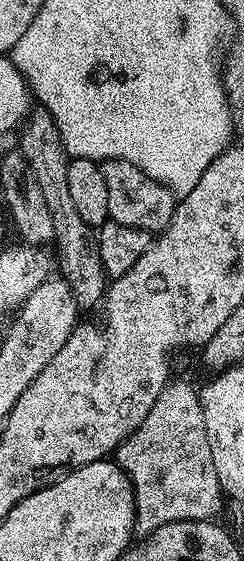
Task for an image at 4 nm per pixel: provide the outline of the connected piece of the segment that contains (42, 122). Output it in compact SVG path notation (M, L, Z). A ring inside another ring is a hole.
M40 107L31 114L30 120L19 130L20 145L18 151L26 159L34 179L38 179L38 188L46 199L46 207L50 207L50 215L54 219L54 241L60 244L58 265L64 268L63 280L74 291L77 306L81 310L92 309L101 304L106 296L106 274L100 262L100 251L93 226L87 225L74 208L70 200L70 183L66 179L69 156L64 150L62 139L58 135L58 127L47 109Z

